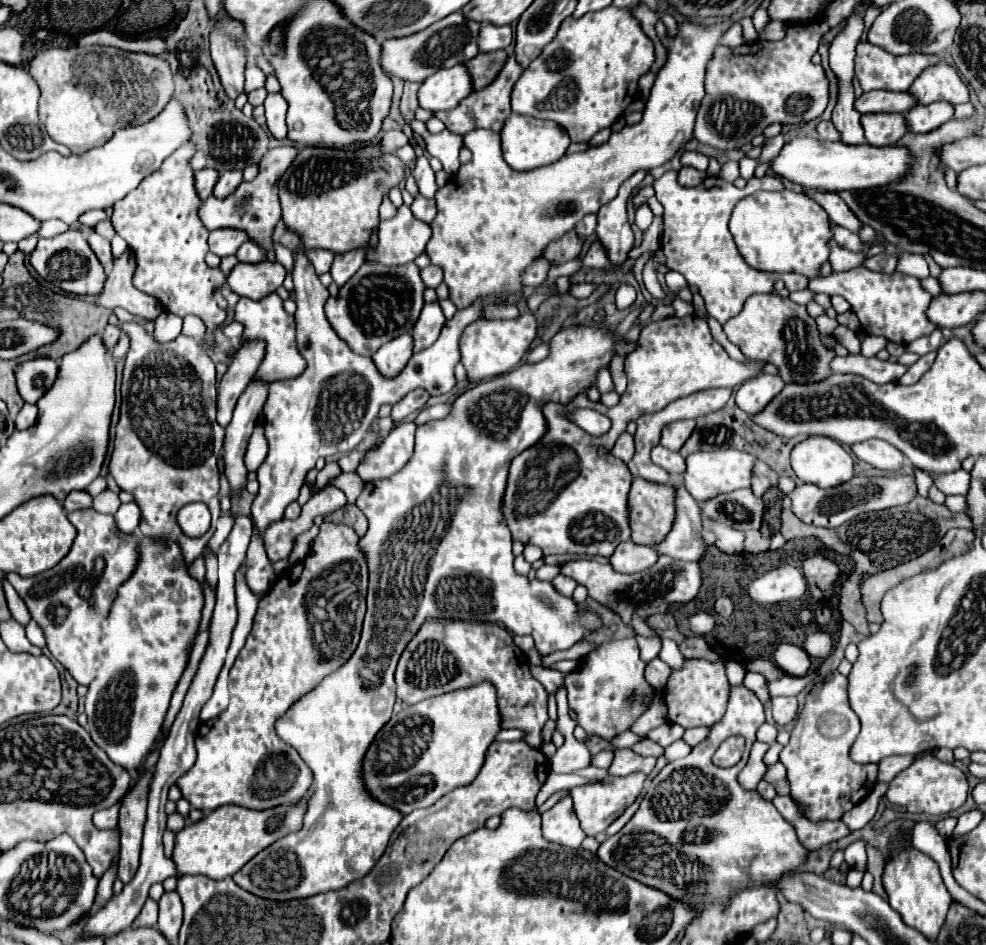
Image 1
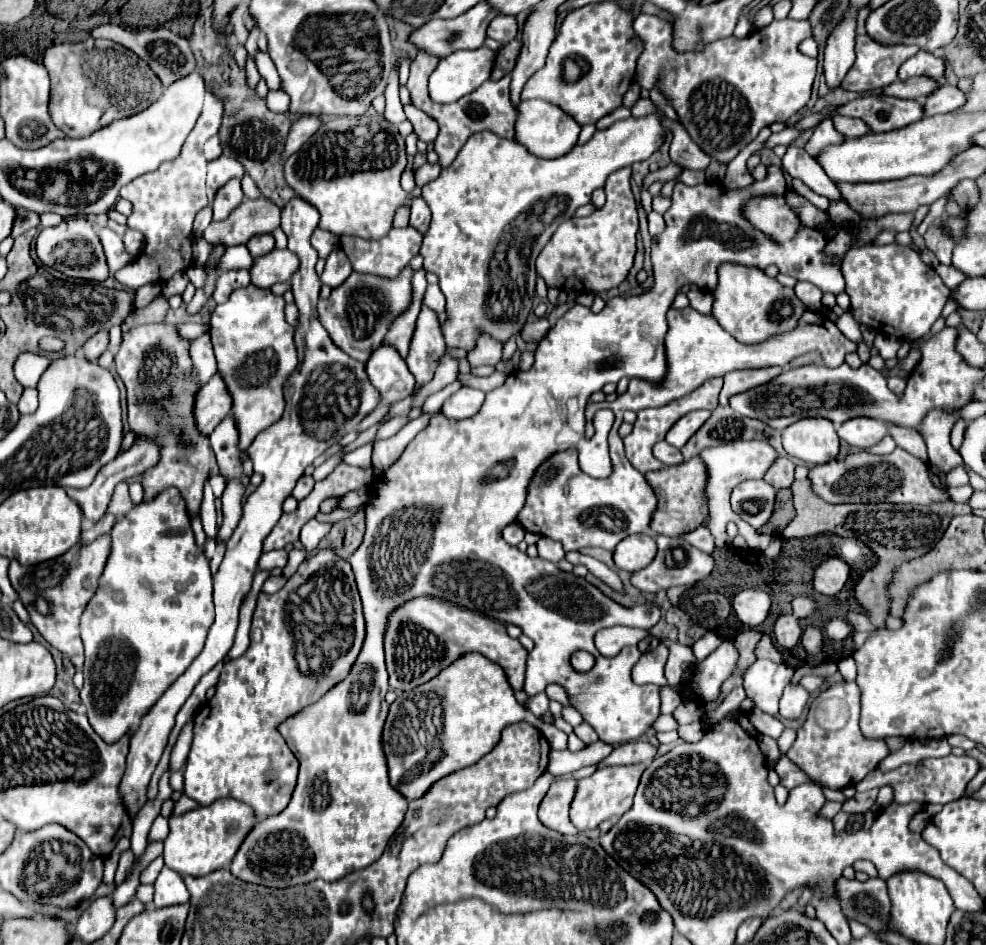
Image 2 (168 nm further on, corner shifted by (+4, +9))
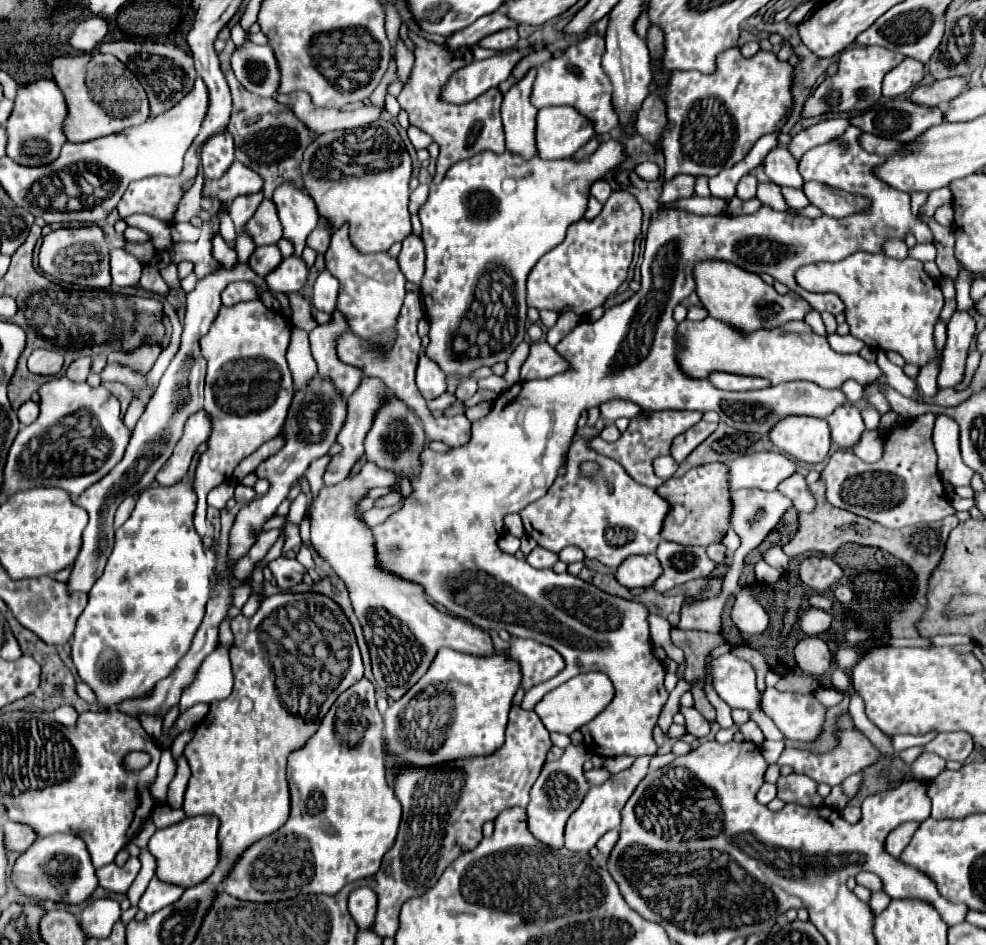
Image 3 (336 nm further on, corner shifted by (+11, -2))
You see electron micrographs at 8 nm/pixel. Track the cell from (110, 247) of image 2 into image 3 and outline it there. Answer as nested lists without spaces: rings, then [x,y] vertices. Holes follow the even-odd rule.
[[[111,249],[111,277],[119,287],[131,287],[139,283],[143,265],[123,249]]]

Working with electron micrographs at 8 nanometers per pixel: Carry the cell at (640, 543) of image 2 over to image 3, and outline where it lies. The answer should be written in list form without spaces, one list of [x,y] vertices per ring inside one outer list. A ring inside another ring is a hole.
[[[629,555],[615,571],[615,579],[623,587],[649,587],[661,575],[655,555]]]

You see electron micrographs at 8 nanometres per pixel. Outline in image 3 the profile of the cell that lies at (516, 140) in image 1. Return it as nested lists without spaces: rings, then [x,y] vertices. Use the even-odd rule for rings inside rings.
[[[543,107],[537,111],[535,147],[539,159],[569,159],[593,135],[593,125],[571,107]]]

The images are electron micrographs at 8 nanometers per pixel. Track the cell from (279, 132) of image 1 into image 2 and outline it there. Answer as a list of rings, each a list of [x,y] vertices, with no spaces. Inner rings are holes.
[[[262,50],[256,52],[256,66],[258,66],[262,78],[268,82],[268,88],[278,90],[280,88],[280,76],[278,76],[276,66],[274,66],[274,62],[272,62],[268,52],[262,52]]]

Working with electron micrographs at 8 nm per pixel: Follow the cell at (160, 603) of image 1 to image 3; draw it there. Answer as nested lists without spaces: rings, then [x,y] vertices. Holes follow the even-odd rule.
[[[185,479],[181,483],[175,483],[175,485],[169,485],[169,487],[145,489],[137,499],[137,505],[135,505],[131,517],[115,531],[113,553],[107,559],[103,575],[95,581],[93,589],[89,591],[89,603],[77,619],[75,635],[73,635],[73,641],[71,641],[75,669],[81,677],[81,681],[87,683],[93,689],[93,693],[97,697],[95,703],[103,709],[113,709],[125,699],[141,699],[141,697],[151,695],[155,685],[161,679],[169,677],[175,671],[177,663],[183,659],[183,655],[191,649],[191,641],[193,641],[193,637],[195,637],[195,633],[197,633],[197,629],[199,629],[199,625],[205,617],[205,605],[207,605],[207,599],[209,599],[209,583],[211,583],[211,573],[209,573],[209,567],[207,567],[205,547],[201,543],[201,537],[195,533],[195,527],[193,527],[193,509],[195,509],[195,497],[193,497],[193,483],[189,479]]]

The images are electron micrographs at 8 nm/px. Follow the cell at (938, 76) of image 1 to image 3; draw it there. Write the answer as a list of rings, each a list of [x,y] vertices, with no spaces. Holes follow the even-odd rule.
[[[903,59],[901,65],[897,65],[893,71],[889,71],[883,79],[883,95],[885,97],[897,97],[901,93],[911,91],[921,79],[925,77],[925,67],[919,61]]]

